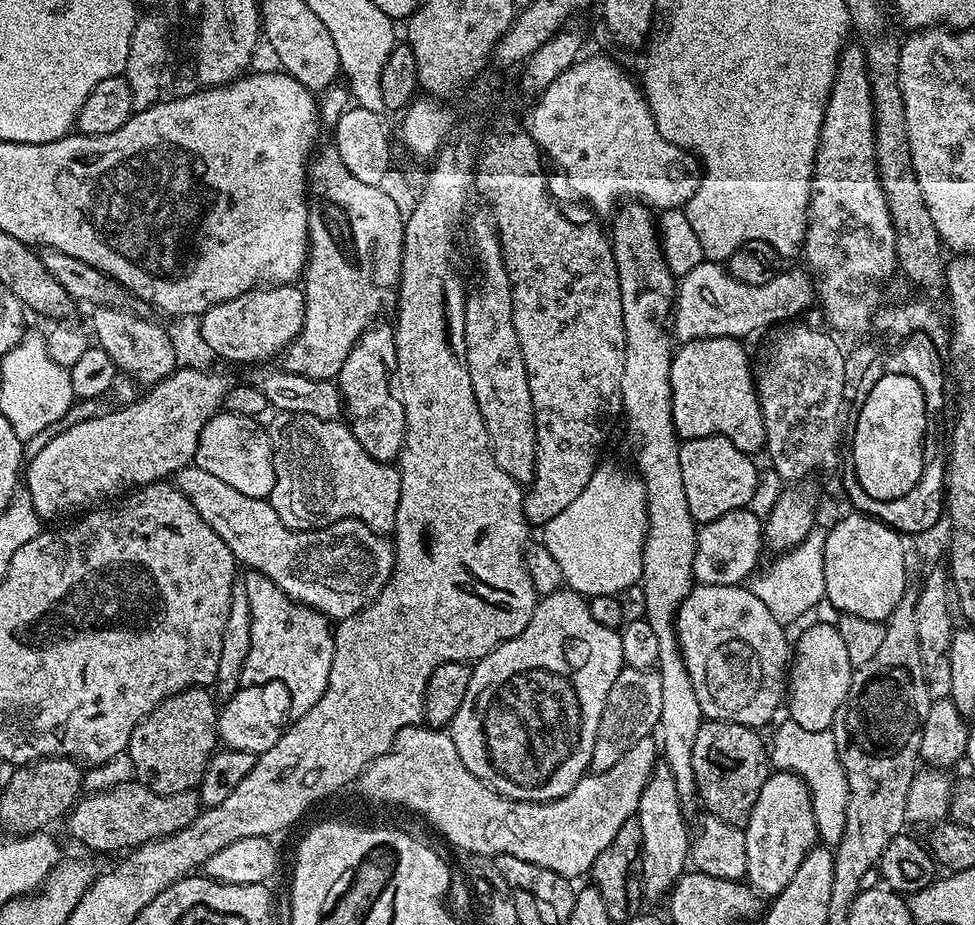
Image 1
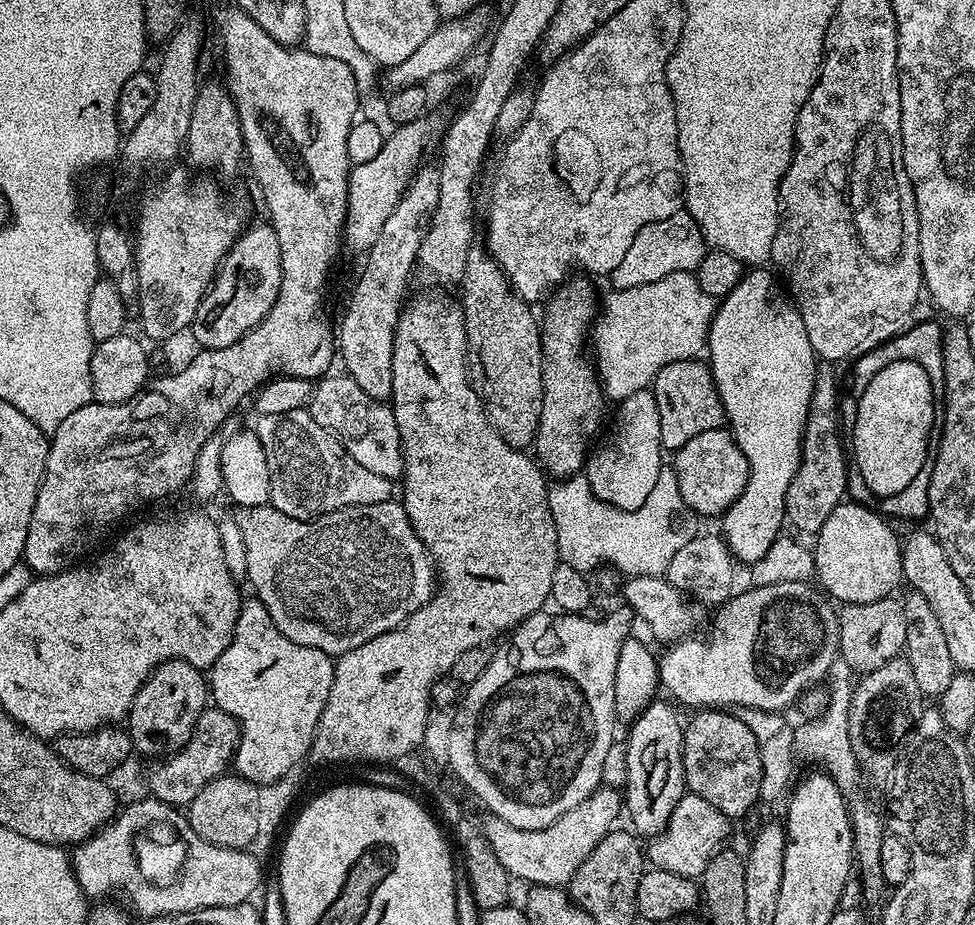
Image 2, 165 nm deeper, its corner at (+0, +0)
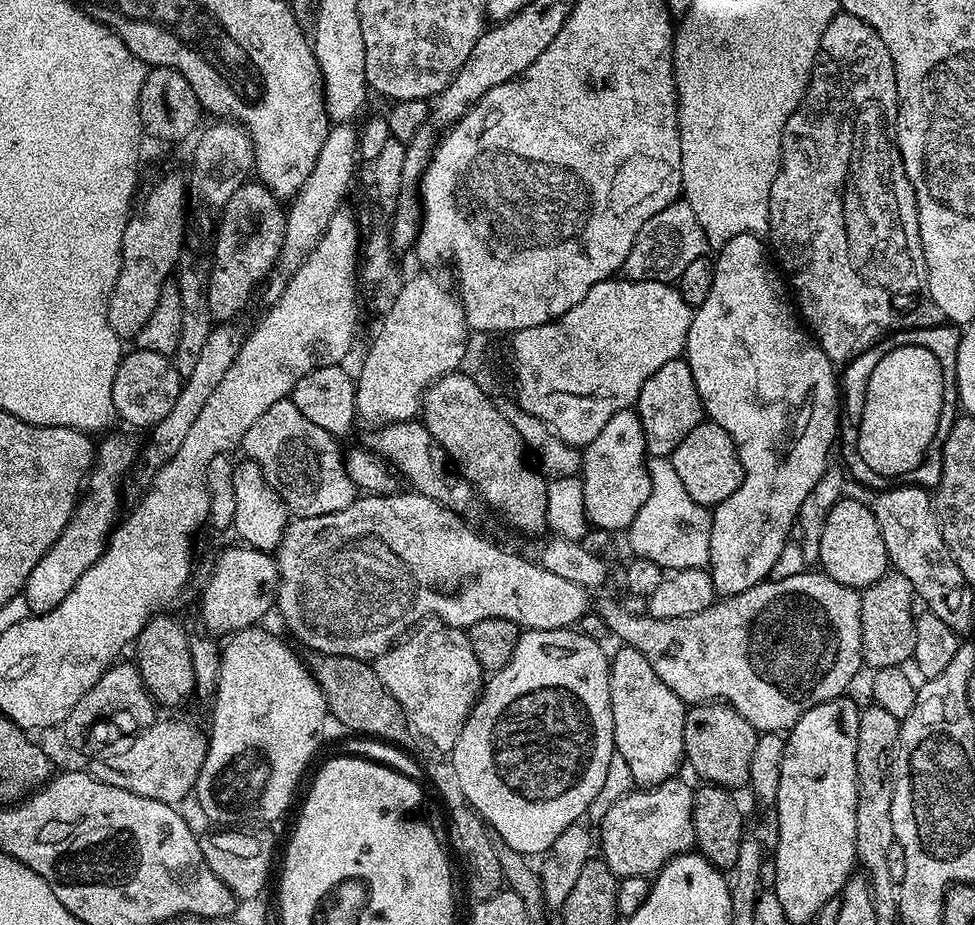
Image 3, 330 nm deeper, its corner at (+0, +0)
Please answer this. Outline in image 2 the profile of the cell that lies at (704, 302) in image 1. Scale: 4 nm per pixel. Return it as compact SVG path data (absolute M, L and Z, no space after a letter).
M675 272L674 274L666 274L666 278L658 278L658 282L650 282L646 286L634 286L633 288L617 288L609 291L609 296L603 297L602 303L598 308L598 315L590 329L590 348L596 351L596 360L594 358L594 367L599 375L600 383L604 389L605 397L609 401L619 402L630 398L630 394L634 394L634 390L642 390L649 387L655 380L658 370L662 370L662 366L670 366L670 362L682 362L699 357L705 351L708 343L708 331L712 325L712 316L716 312L718 303L717 297L706 294L706 290L702 290L702 286L698 286L695 275L690 272Z

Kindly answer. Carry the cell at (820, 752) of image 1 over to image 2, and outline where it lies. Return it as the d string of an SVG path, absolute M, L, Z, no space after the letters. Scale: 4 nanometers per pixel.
M837 657L831 663L826 680L827 684L830 682L828 688L826 687L827 705L829 707L824 712L824 718L806 720L808 722L800 725L796 730L794 728L790 736L790 746L793 755L799 761L802 759L812 763L812 766L825 768L841 791L850 792L854 790L852 788L857 778L860 778L860 771L854 758L849 734L849 710L852 705L854 673L845 659Z

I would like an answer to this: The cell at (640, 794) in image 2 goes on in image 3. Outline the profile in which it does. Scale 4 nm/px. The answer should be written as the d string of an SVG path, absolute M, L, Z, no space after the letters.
M627 646L610 656L610 702L614 714L615 753L621 755L630 766L633 785L652 788L673 779L682 768L684 755L684 714L683 700L654 674L654 666L638 654L638 650Z

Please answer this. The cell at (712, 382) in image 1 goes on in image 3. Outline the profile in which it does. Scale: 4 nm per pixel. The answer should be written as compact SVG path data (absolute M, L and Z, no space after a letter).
M687 359L671 360L661 366L642 386L634 405L634 411L642 422L644 447L649 457L671 457L672 451L704 419L702 398L698 398L698 386L694 386L694 374L690 374Z

